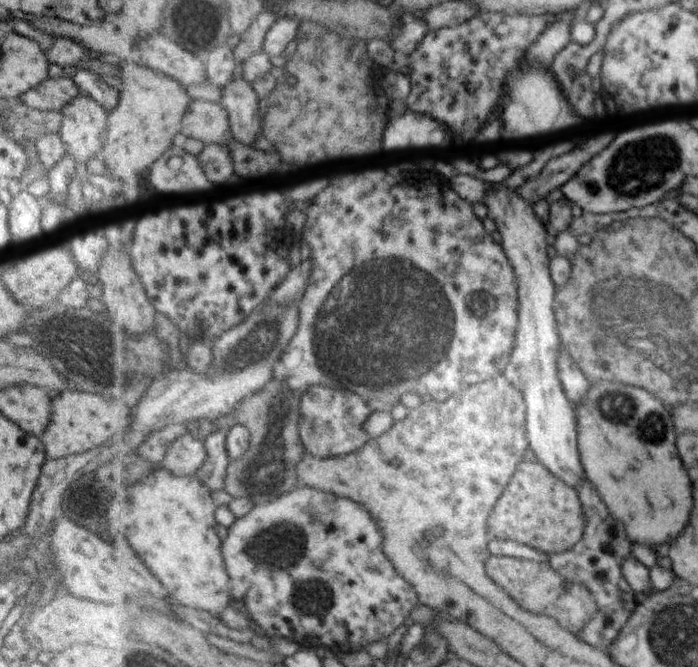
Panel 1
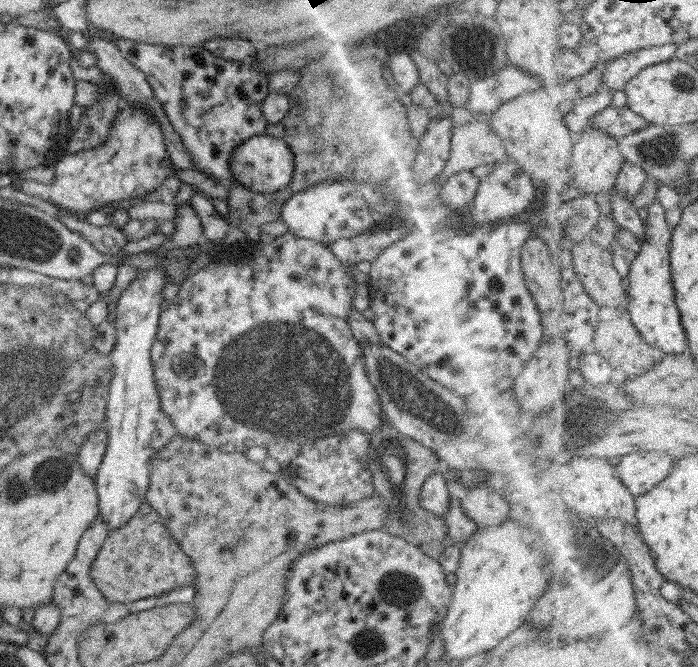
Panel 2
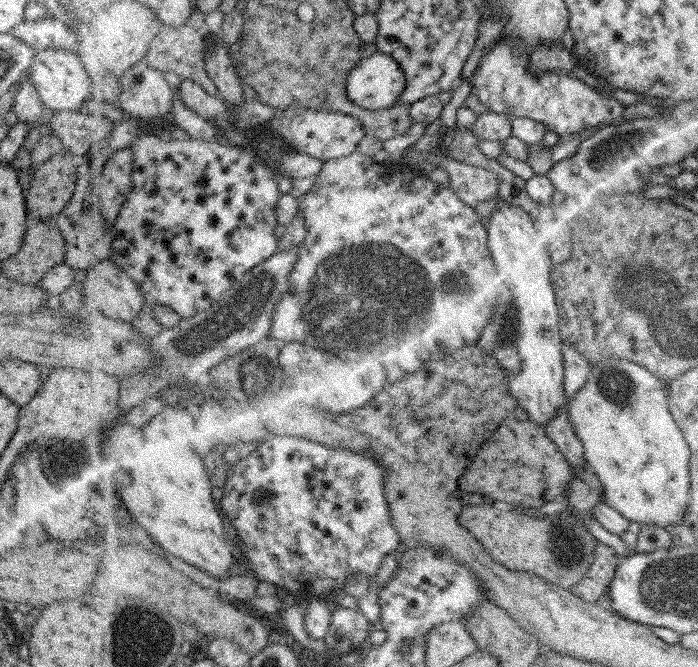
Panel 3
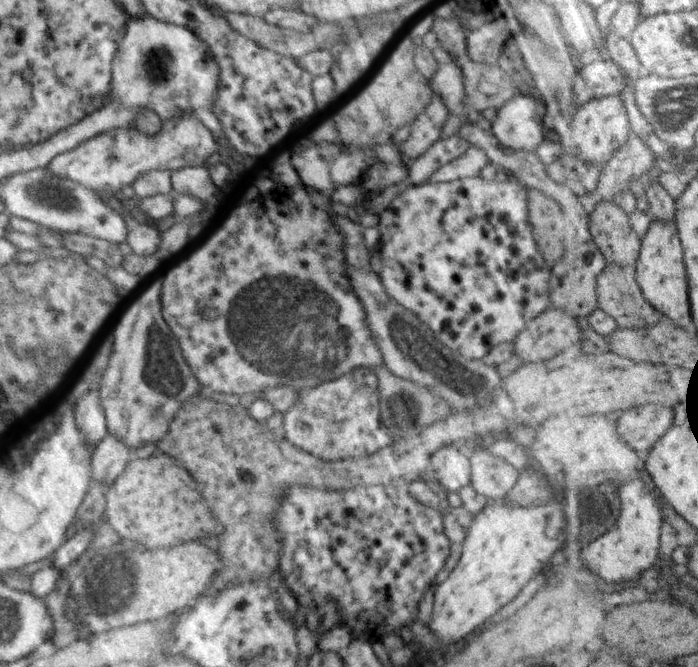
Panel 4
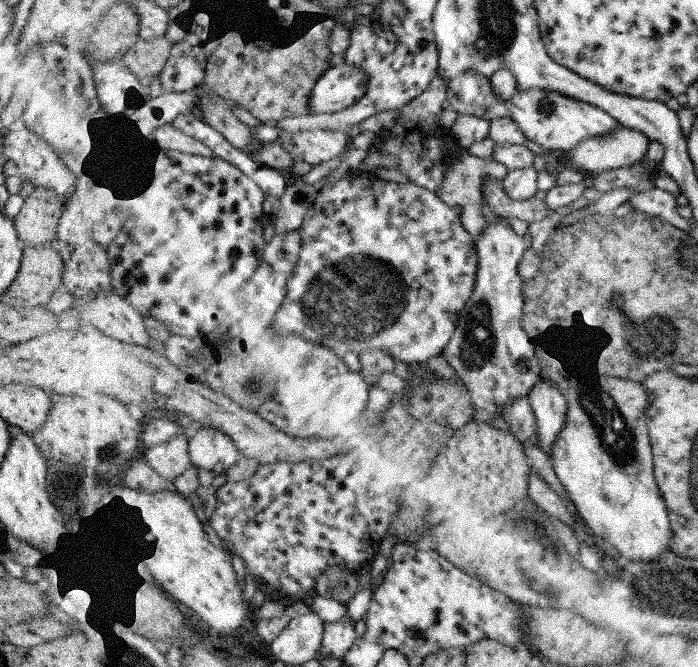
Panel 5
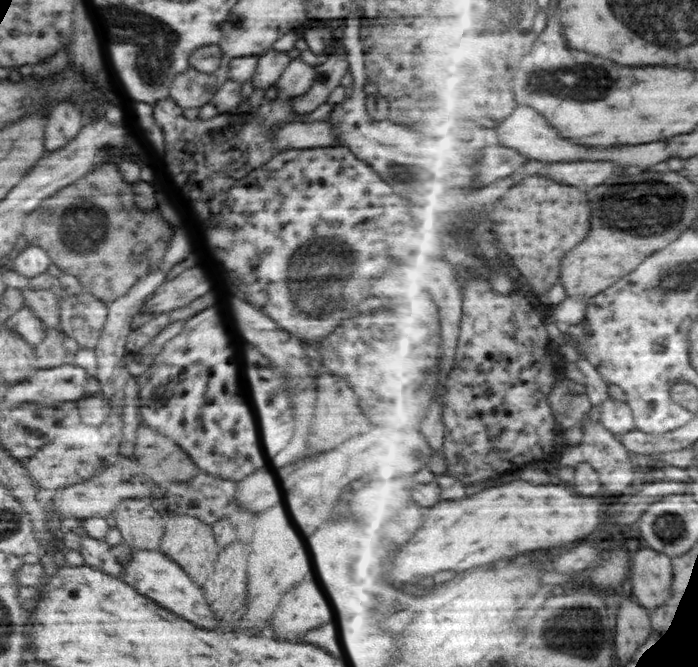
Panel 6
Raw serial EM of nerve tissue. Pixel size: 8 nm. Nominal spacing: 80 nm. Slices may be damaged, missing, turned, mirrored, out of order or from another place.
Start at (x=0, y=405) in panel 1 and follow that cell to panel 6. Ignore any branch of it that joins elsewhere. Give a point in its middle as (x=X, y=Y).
(x=304, y=608)

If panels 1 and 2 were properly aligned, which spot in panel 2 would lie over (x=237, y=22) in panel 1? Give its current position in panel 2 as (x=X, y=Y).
(x=441, y=49)

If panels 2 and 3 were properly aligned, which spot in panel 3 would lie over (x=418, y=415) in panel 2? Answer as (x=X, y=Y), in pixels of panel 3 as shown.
(x=228, y=333)

